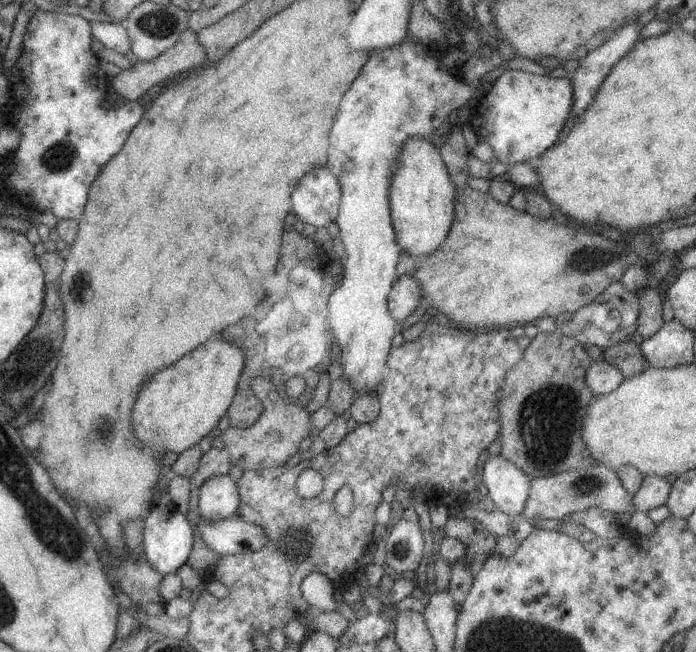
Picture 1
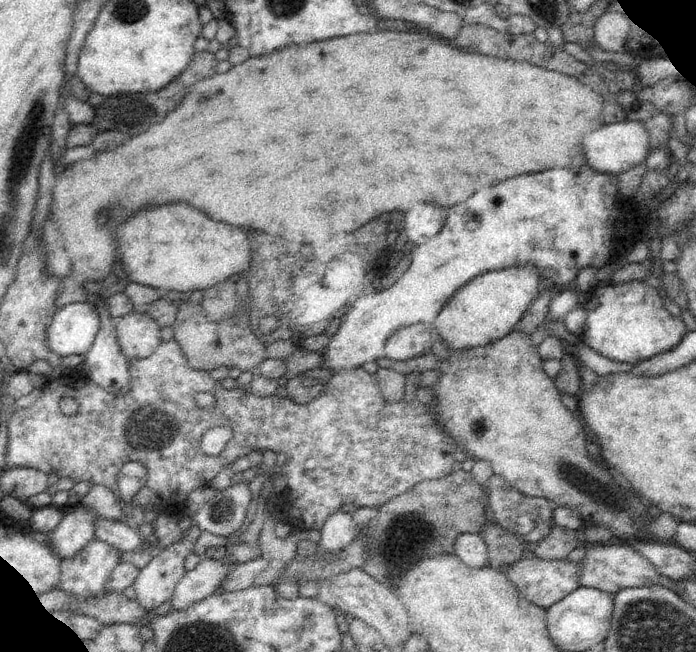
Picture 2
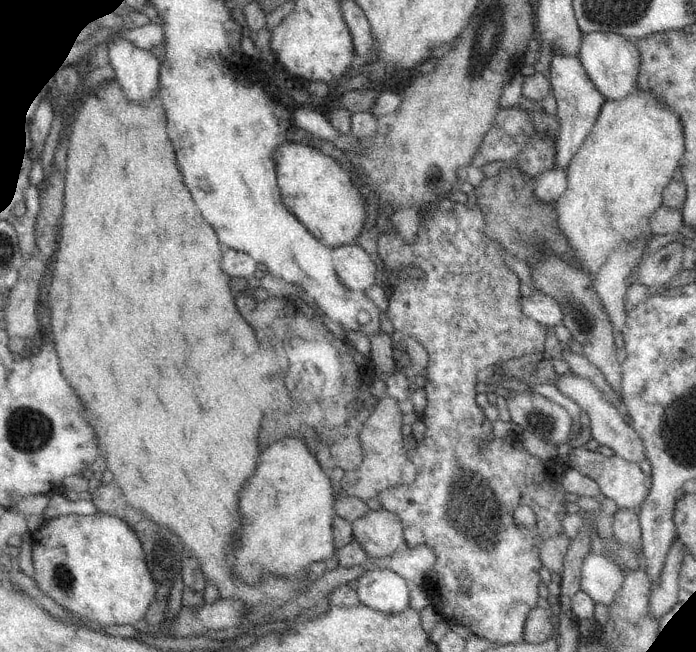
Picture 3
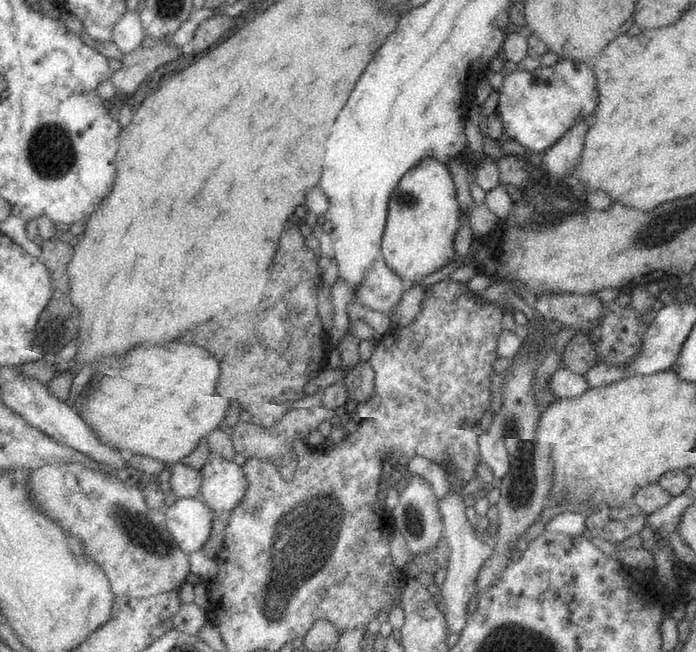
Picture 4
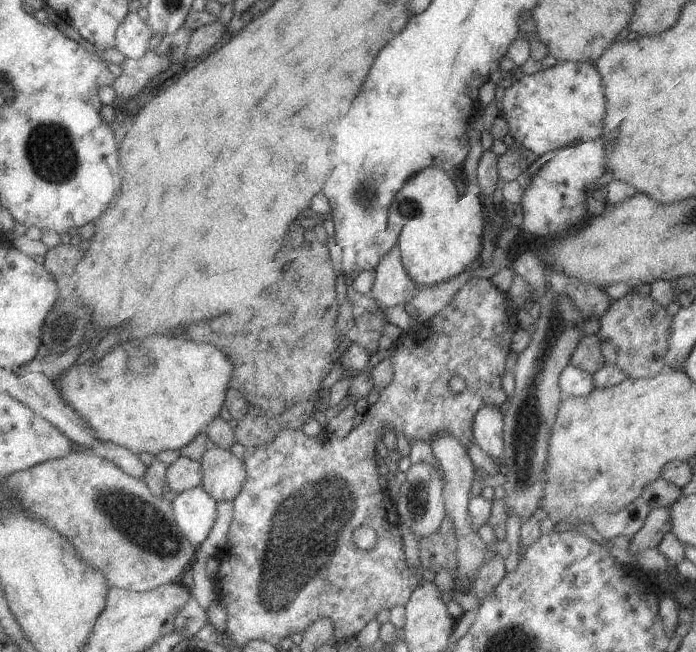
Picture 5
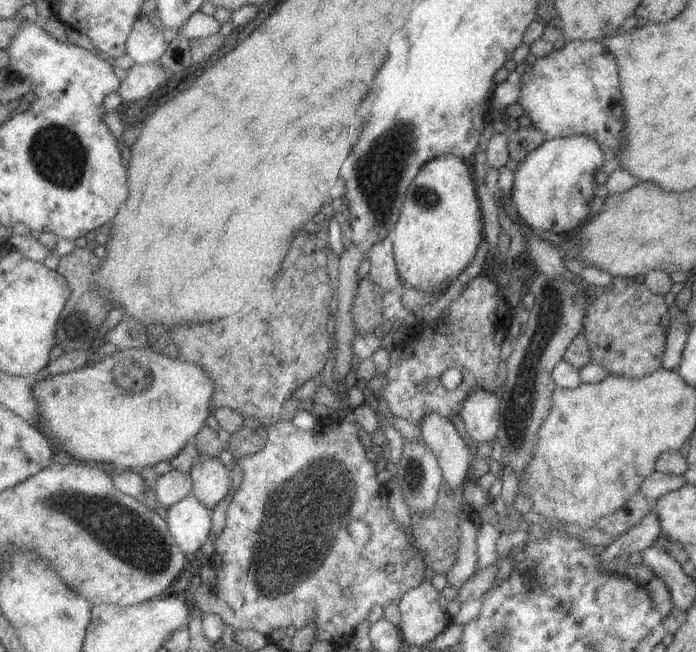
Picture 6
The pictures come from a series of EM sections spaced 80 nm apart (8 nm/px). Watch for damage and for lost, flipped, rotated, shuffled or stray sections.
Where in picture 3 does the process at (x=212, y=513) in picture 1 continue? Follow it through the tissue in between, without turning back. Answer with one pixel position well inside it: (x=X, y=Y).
(x=379, y=534)

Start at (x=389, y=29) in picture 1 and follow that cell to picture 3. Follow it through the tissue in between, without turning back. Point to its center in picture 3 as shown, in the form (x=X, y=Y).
(x=136, y=69)

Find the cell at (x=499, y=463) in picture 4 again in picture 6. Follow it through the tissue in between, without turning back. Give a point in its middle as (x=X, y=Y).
(x=479, y=412)

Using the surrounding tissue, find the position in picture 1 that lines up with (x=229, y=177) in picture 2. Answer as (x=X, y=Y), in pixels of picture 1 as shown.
(x=157, y=317)

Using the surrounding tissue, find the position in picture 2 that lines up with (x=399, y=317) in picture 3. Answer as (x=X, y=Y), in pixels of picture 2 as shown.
(x=351, y=378)

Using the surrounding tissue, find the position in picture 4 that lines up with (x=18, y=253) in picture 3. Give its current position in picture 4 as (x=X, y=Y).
(x=175, y=29)

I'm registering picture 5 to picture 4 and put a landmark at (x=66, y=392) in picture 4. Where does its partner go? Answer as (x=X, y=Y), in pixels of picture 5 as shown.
(x=66, y=386)

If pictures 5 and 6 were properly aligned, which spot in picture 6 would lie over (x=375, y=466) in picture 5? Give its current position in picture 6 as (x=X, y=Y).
(x=368, y=459)

